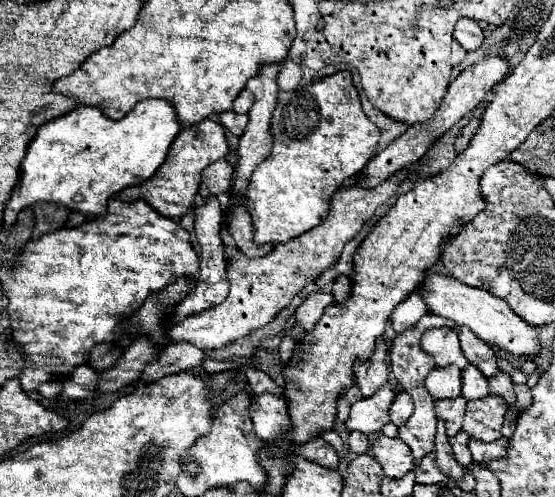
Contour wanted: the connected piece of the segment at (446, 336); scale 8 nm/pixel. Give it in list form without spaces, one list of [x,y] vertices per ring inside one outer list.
[[[432,328],[428,332],[422,334],[422,350],[432,354],[436,366],[444,368],[444,366],[458,366],[458,368],[466,368],[468,360],[462,354],[460,342],[458,342],[458,334],[452,328]]]

